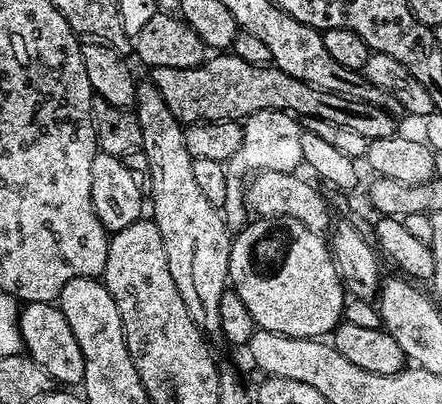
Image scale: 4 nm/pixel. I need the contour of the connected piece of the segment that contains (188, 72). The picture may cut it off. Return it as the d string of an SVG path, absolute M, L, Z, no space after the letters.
M218 52L207 57L201 66L192 68L160 68L153 67L152 81L155 88L164 96L168 108L172 108L172 116L176 116L183 124L224 122L230 119L245 120L249 114L265 110L285 110L303 119L319 118L332 120L332 124L340 124L340 128L352 128L352 132L360 132L367 140L383 138L396 133L394 118L382 106L374 102L361 102L358 98L349 98L346 94L337 94L337 89L313 86L304 80L296 80L296 76L288 76L288 72L278 69L273 64L254 66L248 60L240 60L232 52Z

